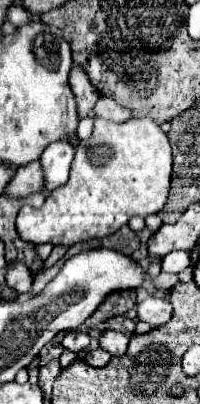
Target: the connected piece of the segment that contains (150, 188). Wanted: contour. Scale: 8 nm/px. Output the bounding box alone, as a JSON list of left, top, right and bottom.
[17,116,171,246]

